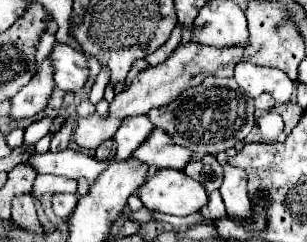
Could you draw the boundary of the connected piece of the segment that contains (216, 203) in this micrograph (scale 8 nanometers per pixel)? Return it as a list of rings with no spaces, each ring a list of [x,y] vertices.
[[[214,190],[214,192],[210,194],[208,206],[204,206],[204,210],[200,210],[200,214],[202,214],[206,220],[220,220],[220,218],[226,218],[224,202],[222,202],[222,196],[220,196],[218,190]]]

